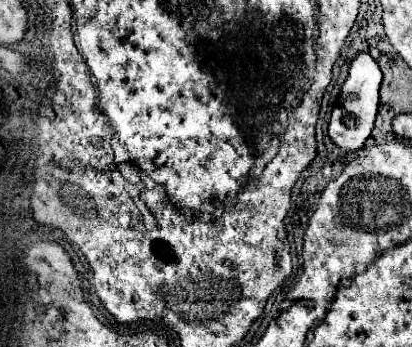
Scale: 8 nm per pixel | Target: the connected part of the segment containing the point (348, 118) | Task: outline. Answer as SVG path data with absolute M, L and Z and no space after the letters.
M358 53L358 57L352 61L348 79L340 89L338 103L332 109L330 125L328 125L328 135L330 139L342 149L342 151L356 151L364 147L364 141L370 137L378 113L378 89L382 81L382 71L378 63L368 55L368 53Z

